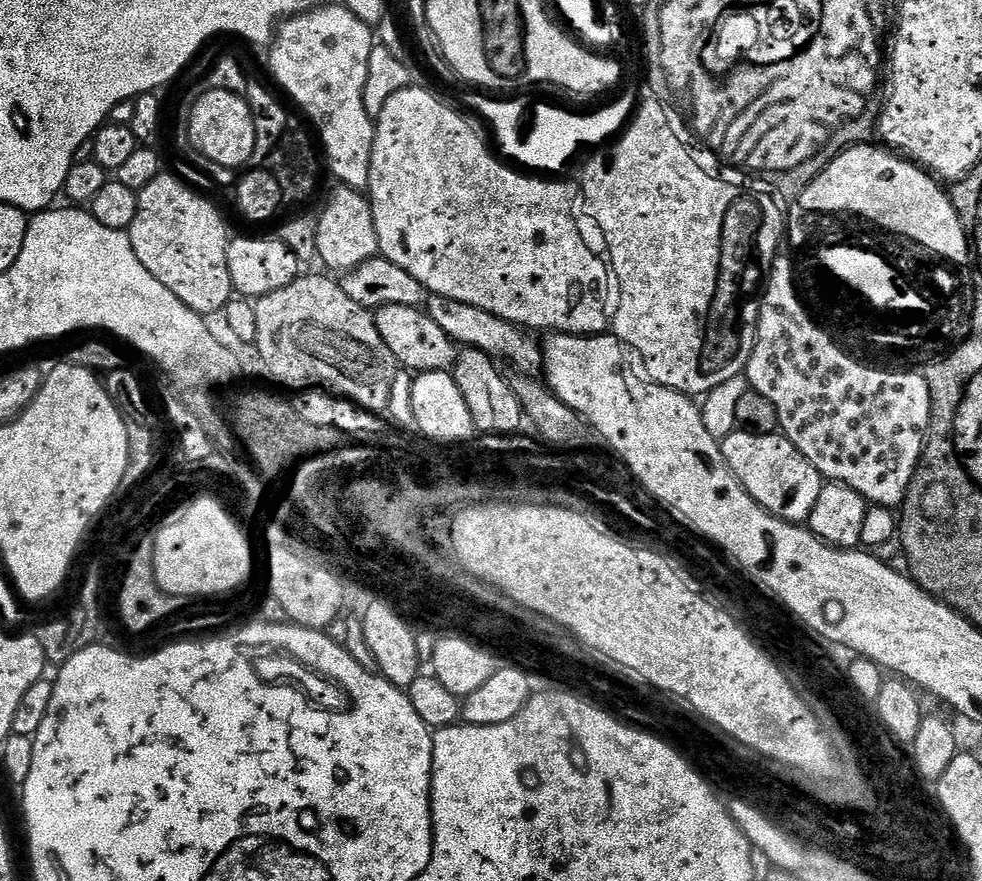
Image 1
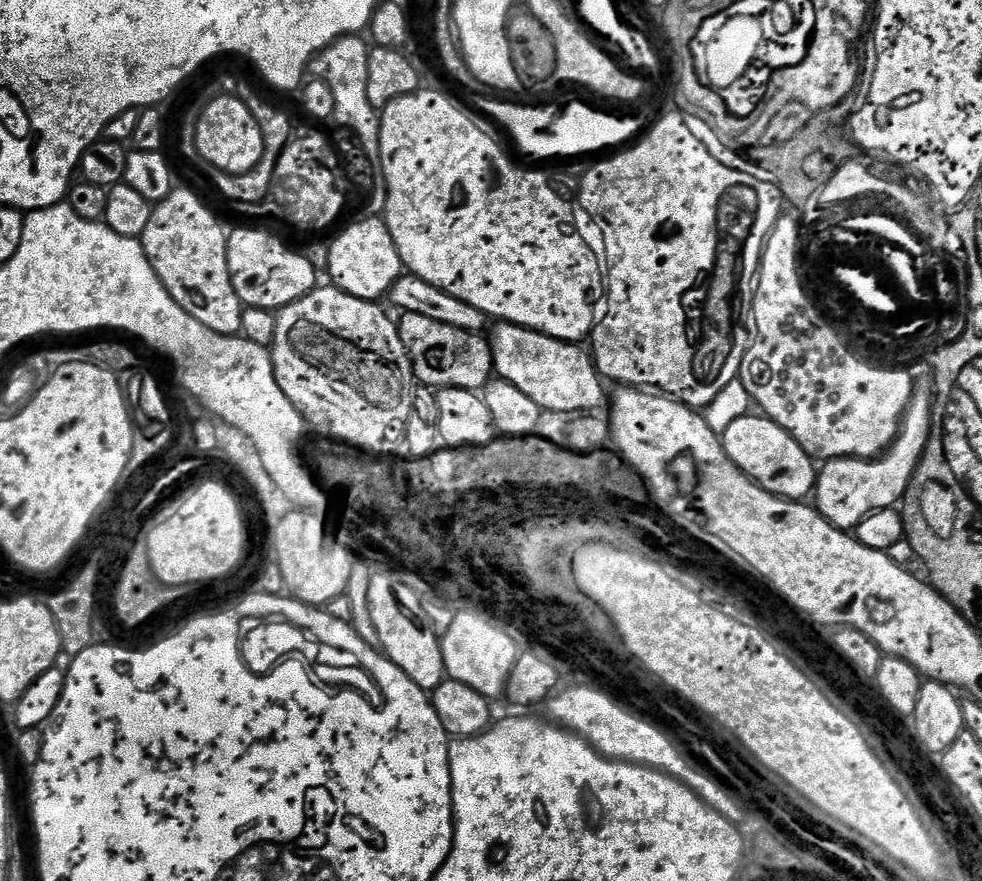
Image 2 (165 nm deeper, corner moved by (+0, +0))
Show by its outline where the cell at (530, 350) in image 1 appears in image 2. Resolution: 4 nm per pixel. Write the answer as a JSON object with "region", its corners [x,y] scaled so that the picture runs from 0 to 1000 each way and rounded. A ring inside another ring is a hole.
{"region":[[[509,365],[502,375],[499,389],[504,426],[526,438],[532,447],[543,453],[551,467],[582,472],[606,469],[609,465],[606,463],[611,463],[614,459],[616,462],[616,432],[607,421],[602,403],[596,396],[594,400],[590,389],[566,385],[526,368]]]}

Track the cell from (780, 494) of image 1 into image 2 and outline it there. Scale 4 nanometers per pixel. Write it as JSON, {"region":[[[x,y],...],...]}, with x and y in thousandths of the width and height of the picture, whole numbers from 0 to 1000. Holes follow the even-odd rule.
{"region":[[[763,470],[752,474],[743,488],[735,493],[737,510],[743,521],[772,552],[798,568],[819,570],[828,562],[833,539],[832,528],[822,511],[813,506],[796,484],[777,470]]]}

